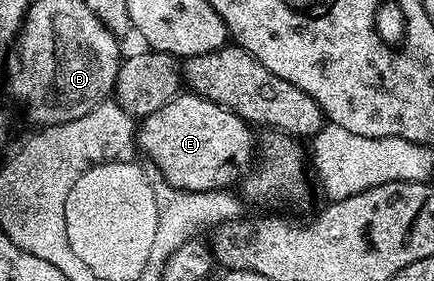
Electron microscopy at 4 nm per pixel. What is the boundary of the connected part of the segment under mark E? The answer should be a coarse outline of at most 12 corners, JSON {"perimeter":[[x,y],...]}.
{"perimeter":[[181,93],[138,124],[138,146],[180,191],[231,189],[257,135]]}

